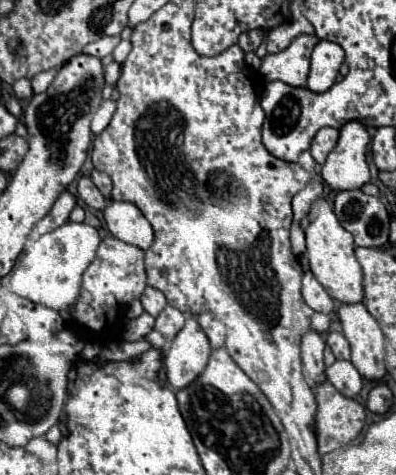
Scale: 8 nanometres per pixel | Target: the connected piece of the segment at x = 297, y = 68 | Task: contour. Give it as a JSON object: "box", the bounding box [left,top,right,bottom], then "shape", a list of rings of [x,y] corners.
{"box":[259,35,319,87],"shape":[[[299,35],[287,49],[265,55],[259,69],[265,81],[283,81],[291,87],[305,87],[309,75],[309,57],[317,41],[319,39],[315,35]]]}

